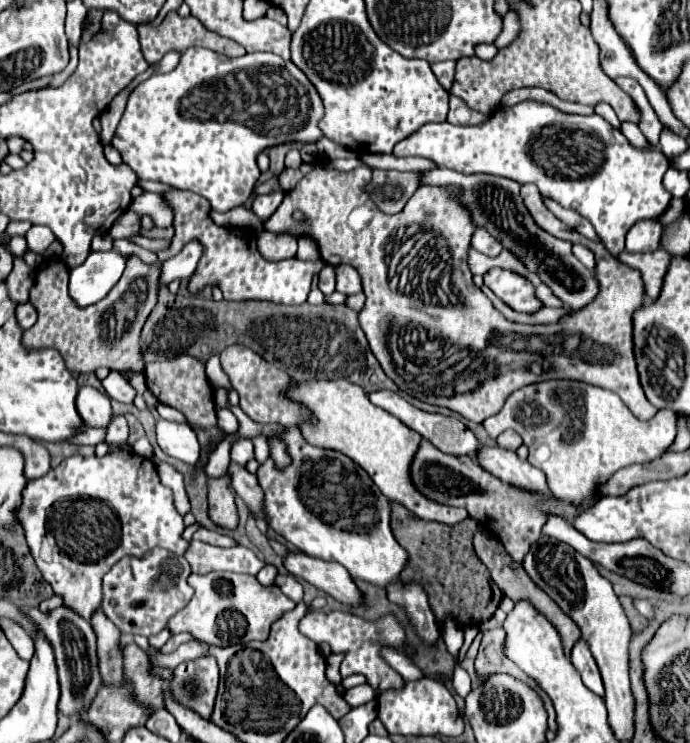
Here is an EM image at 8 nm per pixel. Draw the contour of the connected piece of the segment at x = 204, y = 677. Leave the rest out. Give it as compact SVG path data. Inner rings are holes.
M212 655L180 663L170 681L170 695L200 717L210 719L218 691L218 663Z

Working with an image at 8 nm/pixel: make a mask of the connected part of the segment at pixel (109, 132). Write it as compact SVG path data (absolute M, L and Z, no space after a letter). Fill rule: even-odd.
M150 67L146 73L142 73L142 75L138 75L125 89L124 91L120 91L114 99L112 99L112 103L108 105L108 109L100 115L100 121L102 121L102 133L100 133L100 137L102 137L102 143L106 145L106 143L110 143L112 141L112 137L114 137L114 131L116 131L116 125L118 125L118 121L120 121L120 117L122 117L122 113L124 113L124 107L126 107L126 99L128 99L130 93L142 82L144 82L150 75L152 75L152 71L154 71L154 67Z

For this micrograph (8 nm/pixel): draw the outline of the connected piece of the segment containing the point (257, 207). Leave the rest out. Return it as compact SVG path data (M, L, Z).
M276 191L276 193L270 193L270 195L256 195L254 197L254 203L252 203L252 211L262 221L266 221L276 211L276 207L280 205L282 199L284 199L284 193L282 191Z

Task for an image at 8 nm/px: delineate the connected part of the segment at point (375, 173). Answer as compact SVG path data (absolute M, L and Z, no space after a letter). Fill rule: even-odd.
M372 169L372 181L366 185L370 191L370 199L384 213L402 211L404 203L410 195L420 187L422 177L418 173L402 173L402 171L382 171Z

